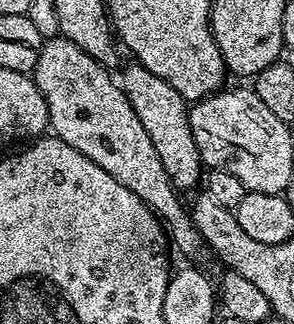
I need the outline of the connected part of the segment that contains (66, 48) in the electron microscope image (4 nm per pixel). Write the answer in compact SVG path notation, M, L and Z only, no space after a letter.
M56 35L42 44L31 76L47 103L49 129L56 137L63 139L63 143L71 143L75 151L83 151L91 163L99 163L107 175L119 179L123 187L139 195L161 218L172 248L197 263L207 253L203 235L199 235L186 202L185 205L181 202L182 194L170 183L151 138L114 74L91 59L83 47L75 47L66 37Z

